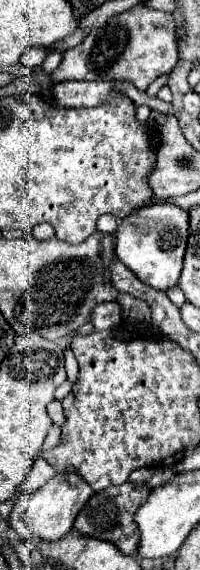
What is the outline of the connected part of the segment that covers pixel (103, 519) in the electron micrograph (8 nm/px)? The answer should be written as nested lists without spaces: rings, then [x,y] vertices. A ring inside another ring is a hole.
[[[126,482],[122,486],[110,486],[106,490],[100,490],[88,500],[88,504],[78,514],[74,522],[74,530],[100,540],[108,540],[116,544],[118,550],[124,554],[136,554],[140,546],[140,532],[134,522],[134,514],[138,506],[146,502],[148,494],[150,494],[150,488],[146,484],[136,484],[136,482]]]

